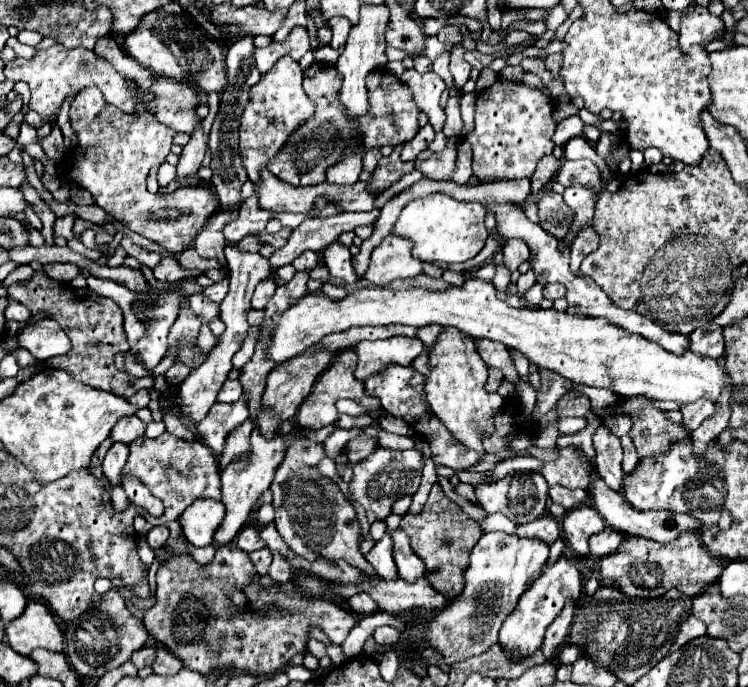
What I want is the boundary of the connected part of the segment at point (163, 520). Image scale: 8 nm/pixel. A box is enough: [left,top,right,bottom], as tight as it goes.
[120,433,220,527]

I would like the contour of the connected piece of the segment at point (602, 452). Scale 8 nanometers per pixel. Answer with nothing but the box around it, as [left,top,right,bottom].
[594,425,624,491]

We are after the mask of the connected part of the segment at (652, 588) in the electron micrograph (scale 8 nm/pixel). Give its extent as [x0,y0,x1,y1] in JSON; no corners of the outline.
[600,531,726,599]

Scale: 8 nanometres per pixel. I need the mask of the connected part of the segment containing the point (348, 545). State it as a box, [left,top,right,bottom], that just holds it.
[270,439,376,577]

